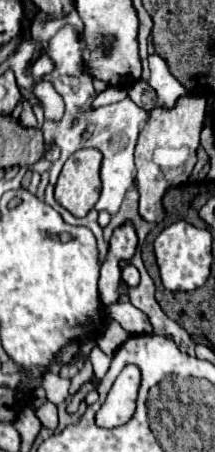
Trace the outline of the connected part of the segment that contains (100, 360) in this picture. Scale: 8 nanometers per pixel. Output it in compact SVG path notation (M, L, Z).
M95 346L89 354L89 359L93 365L93 375L100 381L110 367L111 357L105 355L98 346Z

